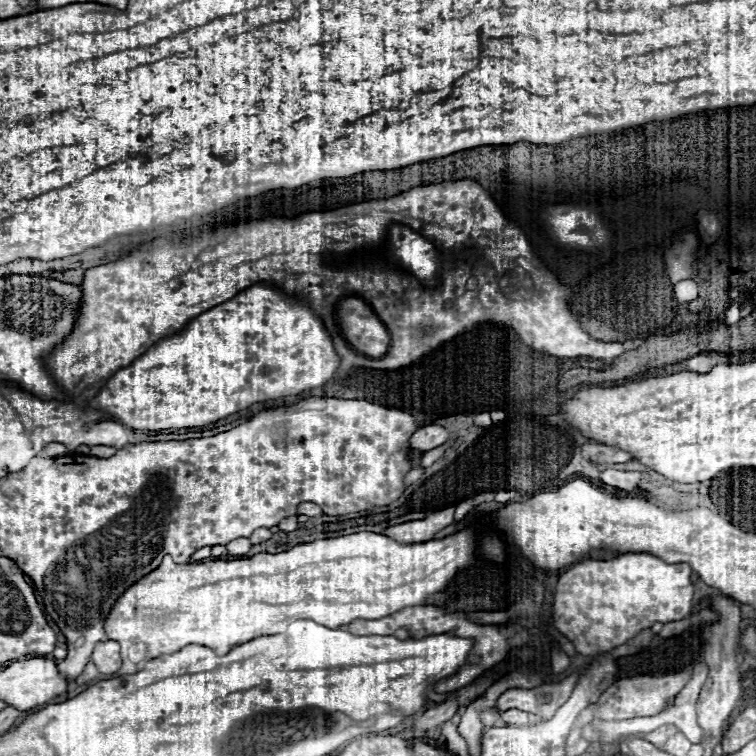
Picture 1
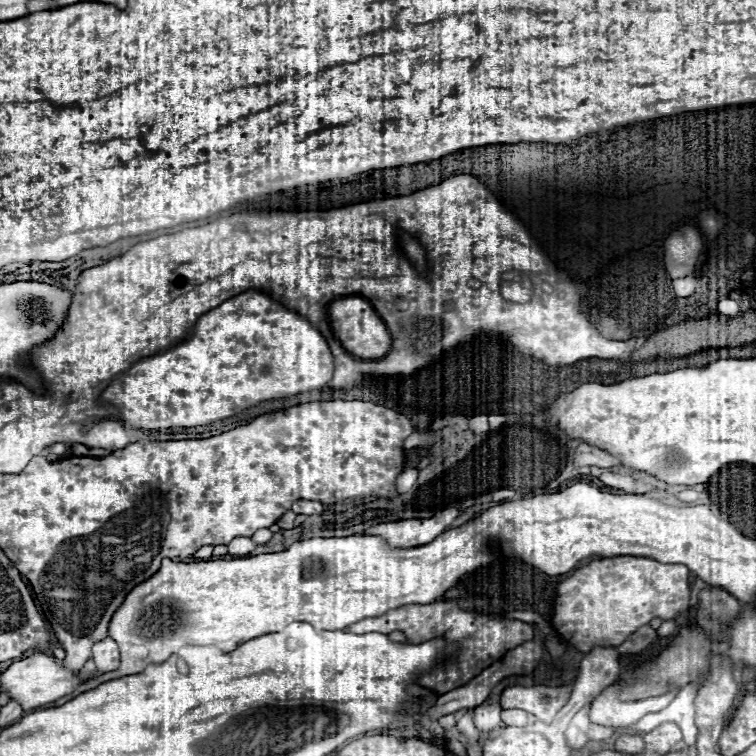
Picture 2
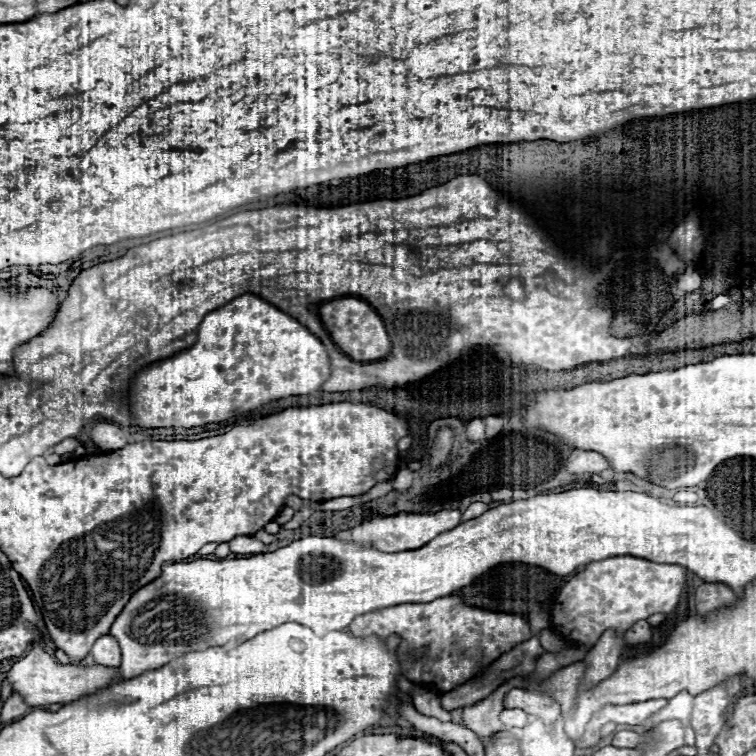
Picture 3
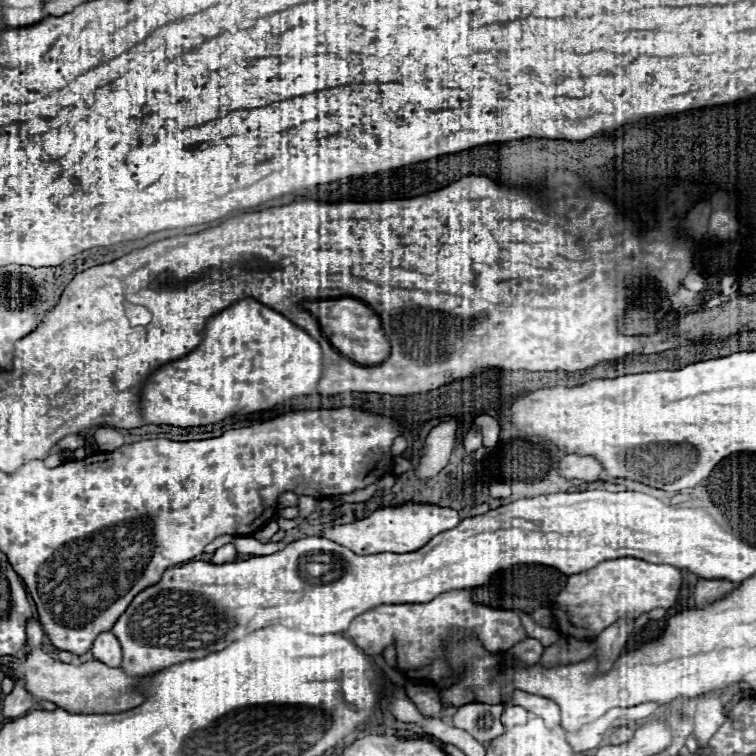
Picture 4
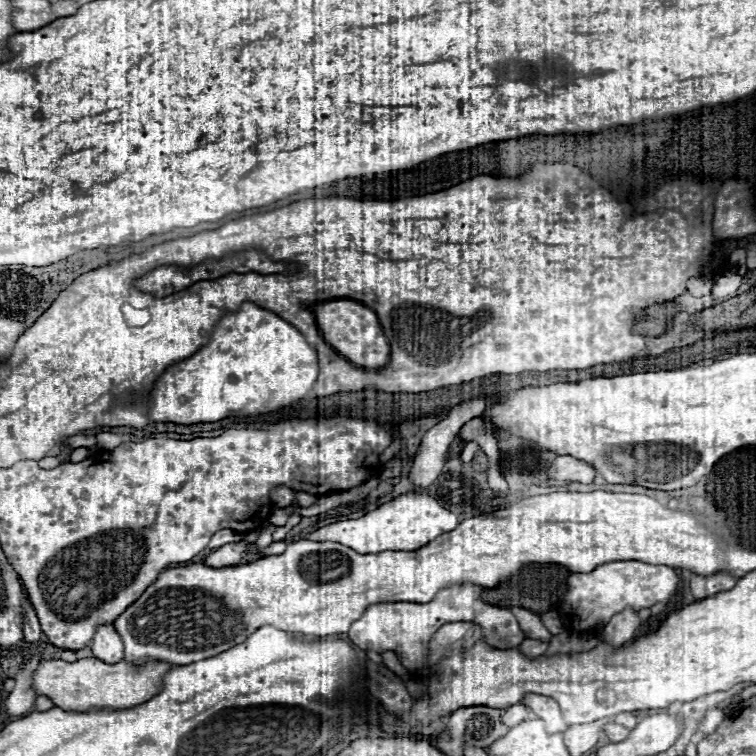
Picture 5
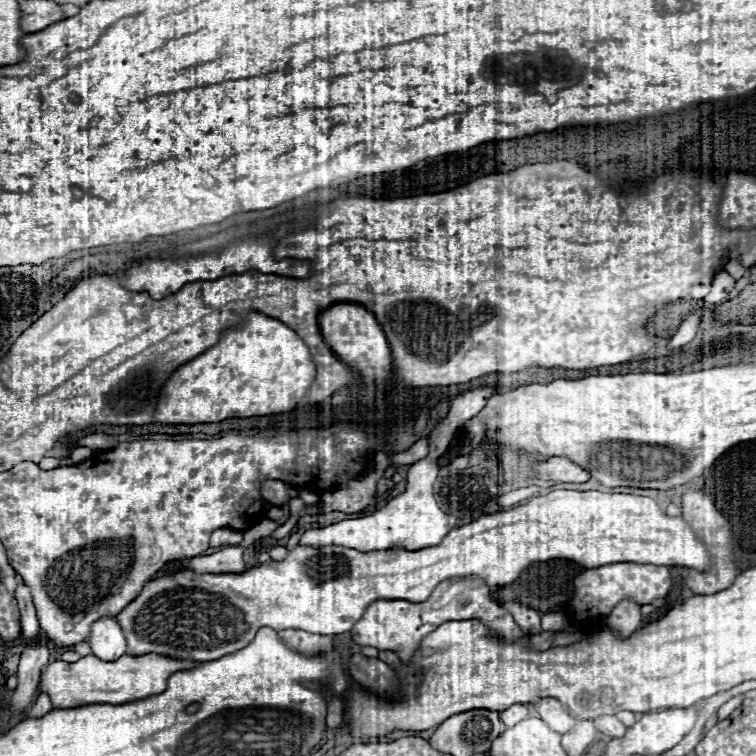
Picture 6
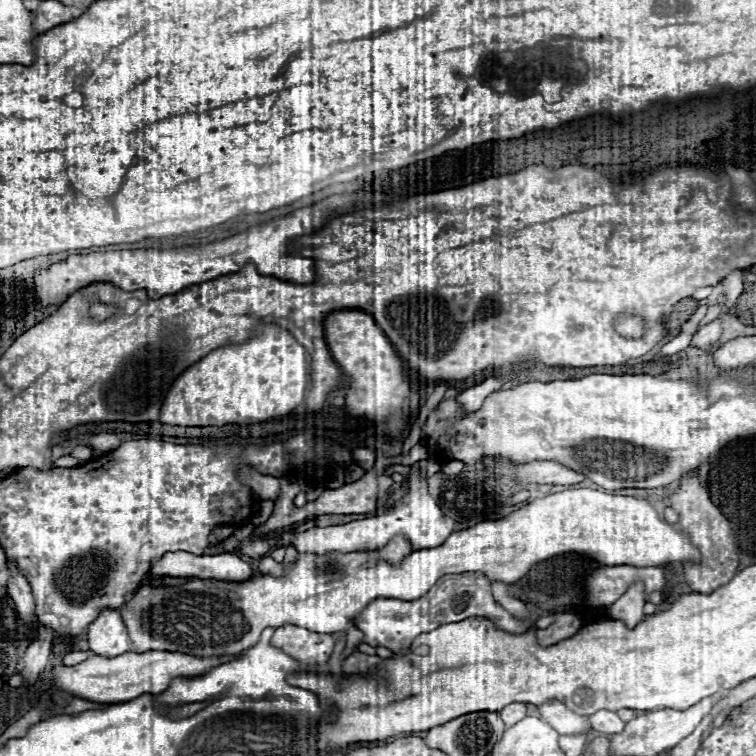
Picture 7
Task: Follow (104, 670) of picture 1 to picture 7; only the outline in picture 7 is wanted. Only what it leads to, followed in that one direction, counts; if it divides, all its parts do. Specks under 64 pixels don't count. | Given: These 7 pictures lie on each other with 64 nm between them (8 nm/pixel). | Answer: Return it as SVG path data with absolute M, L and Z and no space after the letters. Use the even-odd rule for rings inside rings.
M102 610L98 618L88 626L90 650L98 656L118 656L132 650L132 642L120 610Z

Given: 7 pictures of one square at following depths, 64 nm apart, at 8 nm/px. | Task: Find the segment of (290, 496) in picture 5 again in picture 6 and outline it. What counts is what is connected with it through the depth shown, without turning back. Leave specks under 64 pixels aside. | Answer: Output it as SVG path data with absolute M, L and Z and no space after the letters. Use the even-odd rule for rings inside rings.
M262 480L260 482L260 490L262 490L262 498L274 506L280 506L288 500L286 496L286 488L282 482L274 482L274 480Z

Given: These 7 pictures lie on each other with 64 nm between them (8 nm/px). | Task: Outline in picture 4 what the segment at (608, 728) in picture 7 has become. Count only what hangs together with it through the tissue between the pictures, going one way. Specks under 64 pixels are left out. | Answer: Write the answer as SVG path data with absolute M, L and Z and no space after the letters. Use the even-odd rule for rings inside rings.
M618 726L618 728L614 728L612 730L612 734L610 734L610 744L624 744L624 742L628 742L630 738L632 738L632 730L630 728L626 728L626 726Z

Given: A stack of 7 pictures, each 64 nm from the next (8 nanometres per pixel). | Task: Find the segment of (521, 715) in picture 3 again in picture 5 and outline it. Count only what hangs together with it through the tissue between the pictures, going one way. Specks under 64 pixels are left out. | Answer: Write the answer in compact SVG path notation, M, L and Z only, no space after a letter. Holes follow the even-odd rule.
M514 704L514 706L510 706L510 708L506 708L504 712L502 712L502 722L506 724L506 726L516 726L518 722L524 722L526 718L528 718L528 714L530 714L530 710L526 708L526 706L522 706L522 704Z

